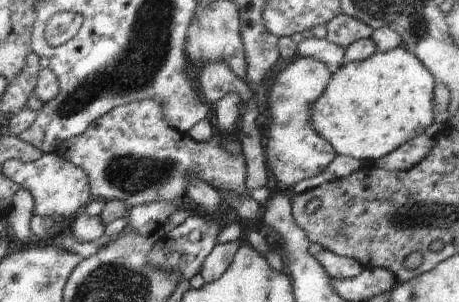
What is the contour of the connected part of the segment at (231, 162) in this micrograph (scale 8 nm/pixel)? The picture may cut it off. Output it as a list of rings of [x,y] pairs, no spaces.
[[[143,100],[116,107],[108,114],[93,120],[89,124],[89,128],[81,135],[67,138],[65,142],[61,142],[55,150],[55,154],[87,174],[91,195],[106,201],[123,202],[128,209],[156,201],[173,202],[177,198],[183,198],[186,196],[185,184],[187,182],[185,182],[185,178],[187,178],[187,174],[197,174],[203,182],[207,182],[217,191],[225,192],[227,190],[231,196],[226,201],[237,210],[241,218],[262,220],[264,208],[250,197],[249,190],[245,186],[247,174],[245,156],[227,152],[217,139],[199,143],[188,135],[175,131],[165,122],[161,104],[153,102],[153,100]]]

